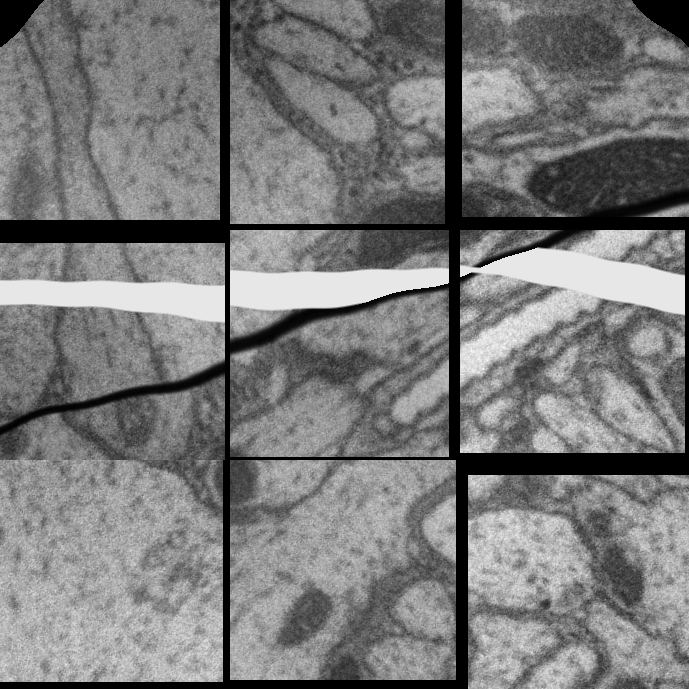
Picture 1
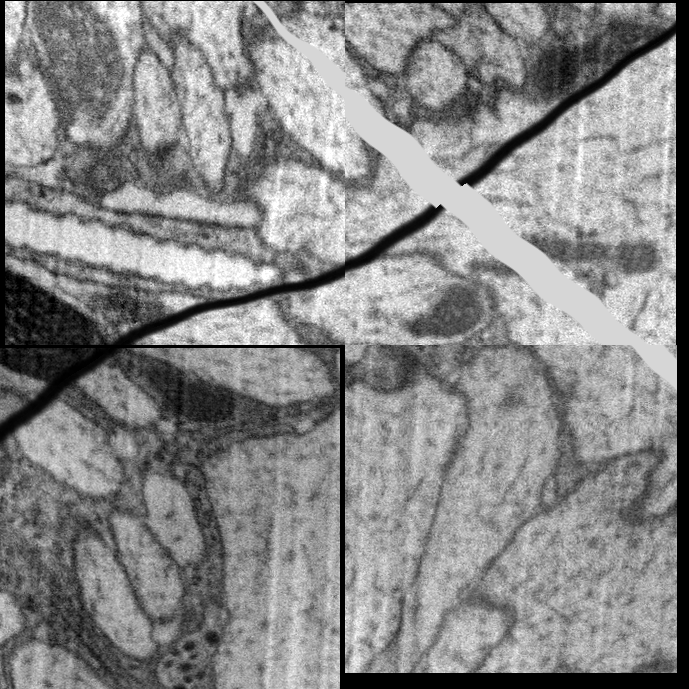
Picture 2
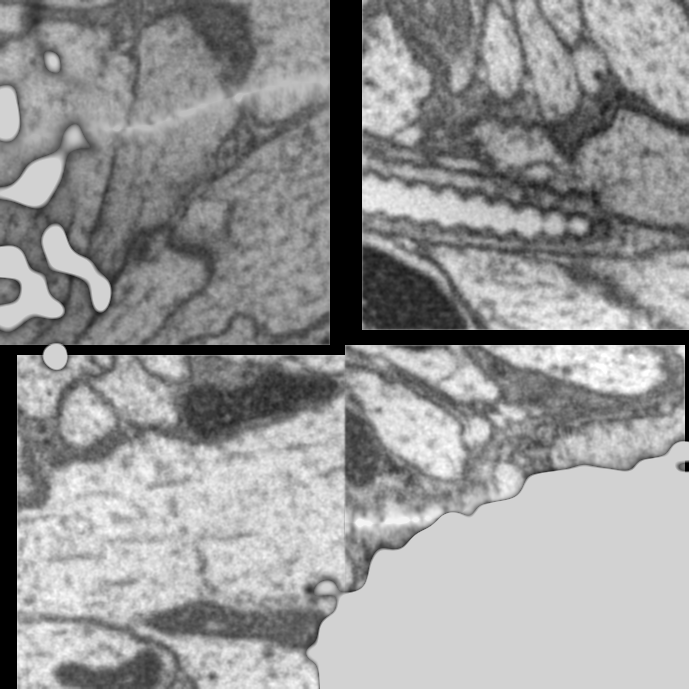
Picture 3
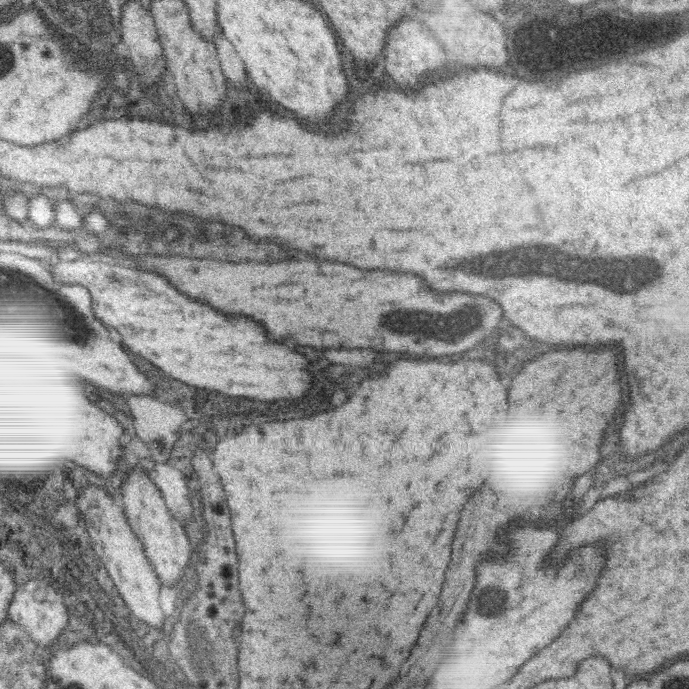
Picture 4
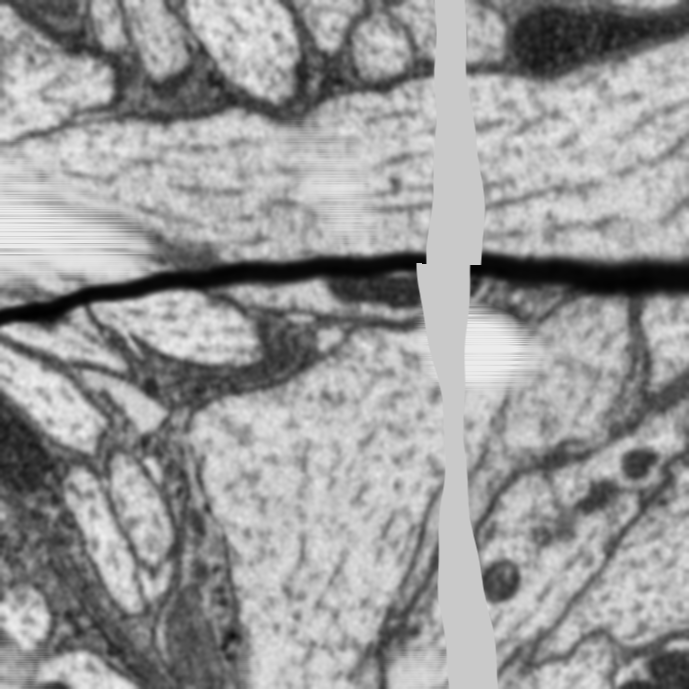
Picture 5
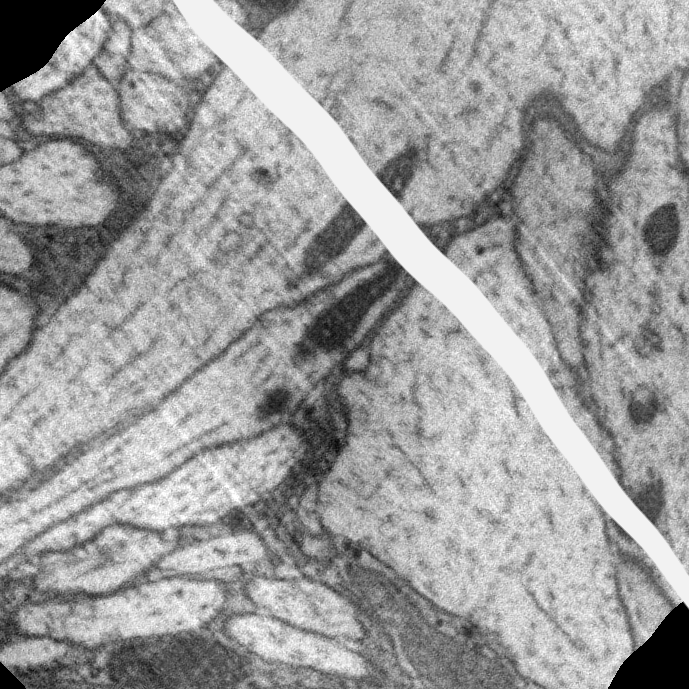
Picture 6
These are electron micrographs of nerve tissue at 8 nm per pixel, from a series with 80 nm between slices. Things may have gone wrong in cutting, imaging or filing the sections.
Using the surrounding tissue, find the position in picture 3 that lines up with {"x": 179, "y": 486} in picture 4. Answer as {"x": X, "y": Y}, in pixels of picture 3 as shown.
{"x": 512, "y": 485}

